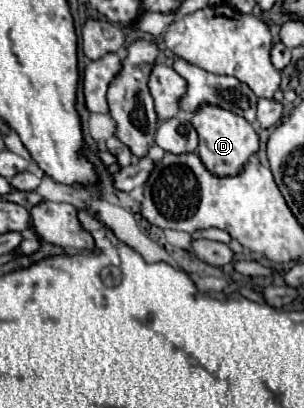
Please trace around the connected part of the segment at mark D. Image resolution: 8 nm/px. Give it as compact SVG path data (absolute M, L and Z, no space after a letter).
M204 104L200 106L194 116L192 116L192 126L196 128L200 136L200 146L198 146L198 156L202 158L204 166L214 172L216 176L234 176L242 170L246 160L258 152L258 136L248 120L242 116L224 110L220 106Z

